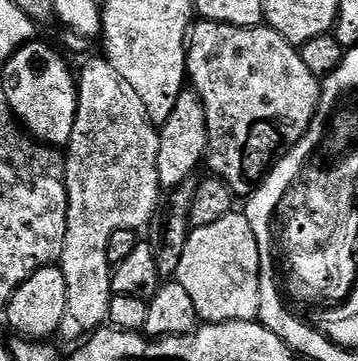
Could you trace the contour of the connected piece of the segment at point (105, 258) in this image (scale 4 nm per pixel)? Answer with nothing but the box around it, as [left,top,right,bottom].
[59,57,163,340]

